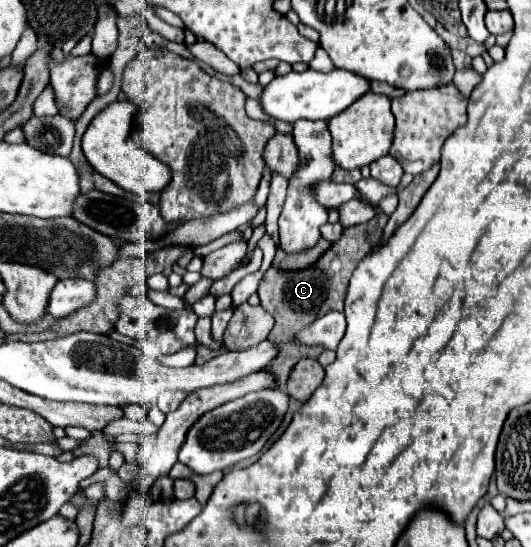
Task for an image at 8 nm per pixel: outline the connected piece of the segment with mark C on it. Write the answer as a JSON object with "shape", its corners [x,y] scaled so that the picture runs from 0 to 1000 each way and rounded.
{"shape":[[[712,388],[697,406],[674,410],[648,417],[644,435],[629,442],[603,472],[595,483],[573,490],[573,494],[524,494],[520,486],[508,486],[486,523],[486,541],[493,548],[493,563],[516,581],[516,600],[505,614],[512,629],[527,636],[524,651],[497,673],[512,676],[512,687],[520,691],[520,706],[535,713],[539,695],[557,669],[561,658],[569,654],[599,654],[610,644],[610,633],[565,633],[554,614],[565,607],[565,600],[588,592],[595,581],[625,570],[625,567],[644,567],[648,563],[648,537],[655,530],[655,516],[663,497],[670,494],[674,479],[701,457],[719,431],[719,420],[731,406],[731,395],[723,388]]]}

